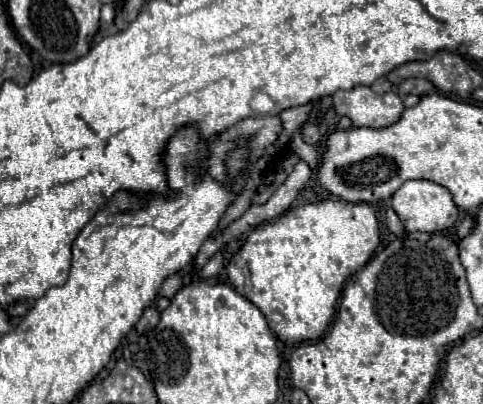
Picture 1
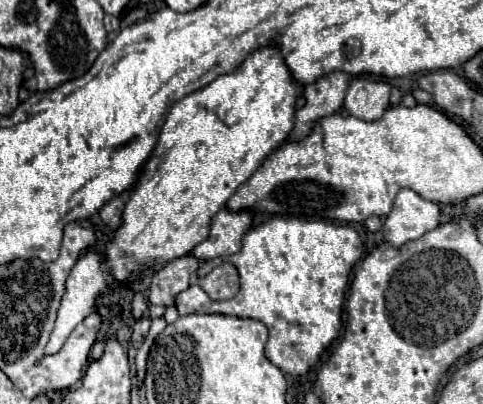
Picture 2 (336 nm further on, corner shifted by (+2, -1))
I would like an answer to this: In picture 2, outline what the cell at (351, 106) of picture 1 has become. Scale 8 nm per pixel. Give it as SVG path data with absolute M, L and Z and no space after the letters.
M355 77L345 95L345 109L349 115L363 121L377 121L389 107L391 87L383 81Z

